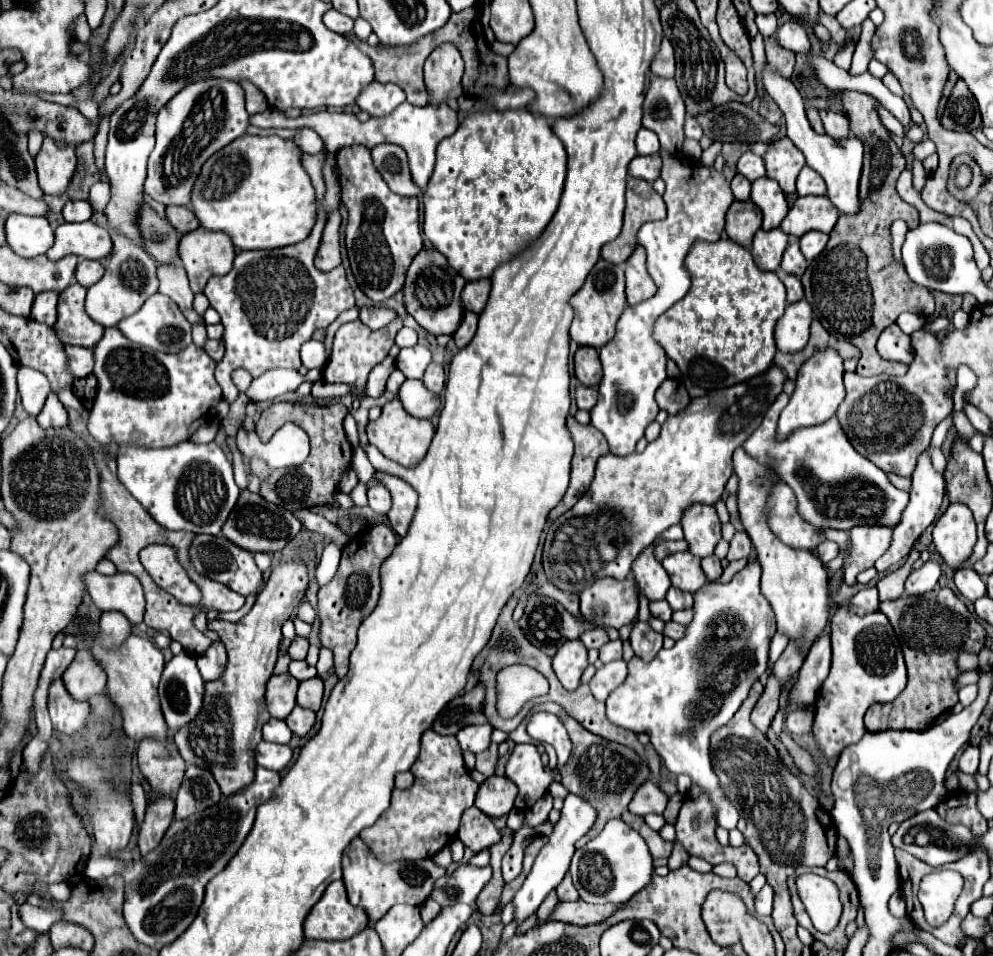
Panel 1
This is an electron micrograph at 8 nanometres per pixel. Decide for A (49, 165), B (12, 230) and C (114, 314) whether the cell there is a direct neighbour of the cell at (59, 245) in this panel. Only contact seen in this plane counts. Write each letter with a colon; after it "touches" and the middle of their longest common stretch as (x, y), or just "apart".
A: apart
B: touches (52, 244)
C: touches (112, 244)

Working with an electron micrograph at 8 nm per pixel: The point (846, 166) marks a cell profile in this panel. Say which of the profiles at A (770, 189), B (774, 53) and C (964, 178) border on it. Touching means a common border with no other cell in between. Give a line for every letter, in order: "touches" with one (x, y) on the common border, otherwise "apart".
A: apart
B: touches (777, 71)
C: apart

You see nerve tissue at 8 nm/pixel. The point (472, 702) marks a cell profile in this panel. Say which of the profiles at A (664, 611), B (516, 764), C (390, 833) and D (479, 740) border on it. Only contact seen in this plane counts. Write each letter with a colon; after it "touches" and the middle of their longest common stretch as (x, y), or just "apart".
A: apart
B: apart
C: touches (441, 734)
D: touches (470, 724)

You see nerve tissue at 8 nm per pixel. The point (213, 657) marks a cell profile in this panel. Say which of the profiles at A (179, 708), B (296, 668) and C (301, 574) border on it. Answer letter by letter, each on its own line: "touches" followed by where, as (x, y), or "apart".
A: touches (199, 671)
B: apart
C: touches (225, 665)

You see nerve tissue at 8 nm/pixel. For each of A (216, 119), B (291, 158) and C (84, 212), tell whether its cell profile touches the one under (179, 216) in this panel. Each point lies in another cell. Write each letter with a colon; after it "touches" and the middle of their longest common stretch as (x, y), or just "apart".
A: touches (177, 205)
B: touches (194, 215)
C: apart

